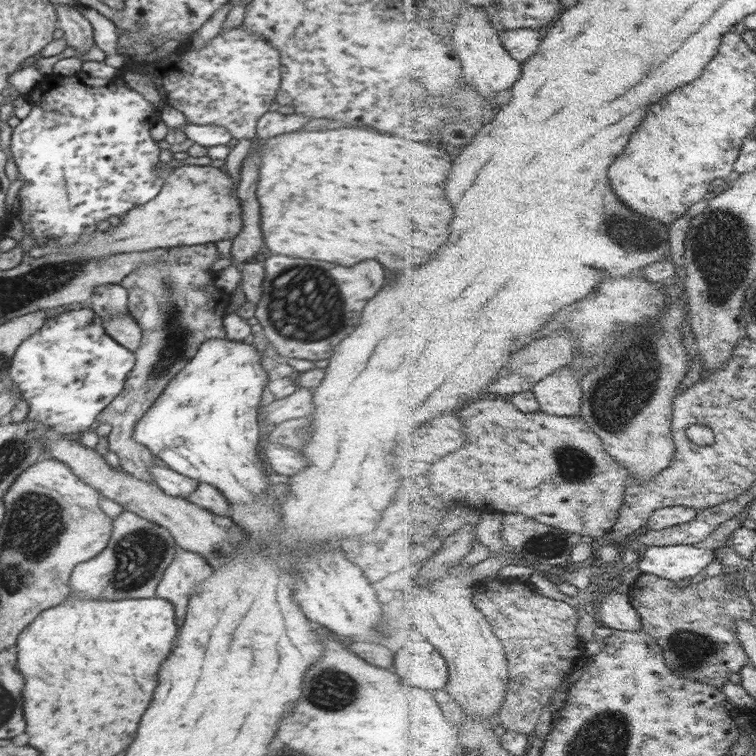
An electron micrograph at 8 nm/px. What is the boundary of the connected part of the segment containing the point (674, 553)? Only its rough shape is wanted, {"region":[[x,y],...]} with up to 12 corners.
{"region":[[651,546],[640,568],[678,582],[703,574],[718,552]]}

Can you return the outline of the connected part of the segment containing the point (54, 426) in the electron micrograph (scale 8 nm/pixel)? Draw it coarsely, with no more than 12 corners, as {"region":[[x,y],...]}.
{"region":[[89,305],[46,319],[12,355],[27,420],[88,430],[135,353]]}

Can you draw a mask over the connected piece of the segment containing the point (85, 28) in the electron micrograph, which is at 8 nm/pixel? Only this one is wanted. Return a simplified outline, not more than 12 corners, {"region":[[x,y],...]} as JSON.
{"region":[[55,6],[67,46],[87,53],[94,30],[78,9]]}

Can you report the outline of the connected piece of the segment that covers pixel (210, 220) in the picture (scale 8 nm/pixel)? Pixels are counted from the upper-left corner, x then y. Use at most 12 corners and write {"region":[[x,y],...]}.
{"region":[[182,165],[156,198],[60,249],[102,259],[233,240],[242,208],[220,167]]}

